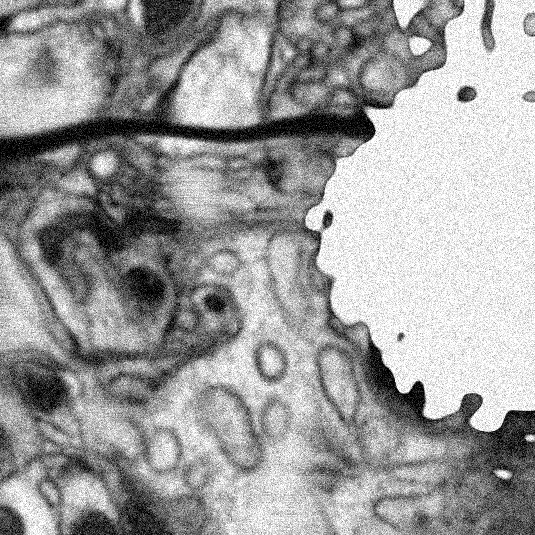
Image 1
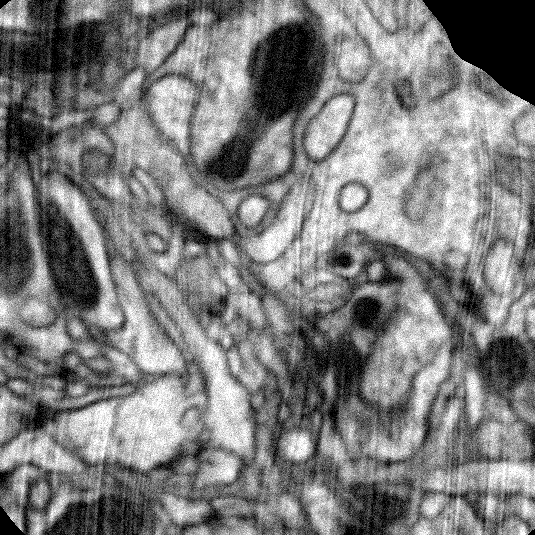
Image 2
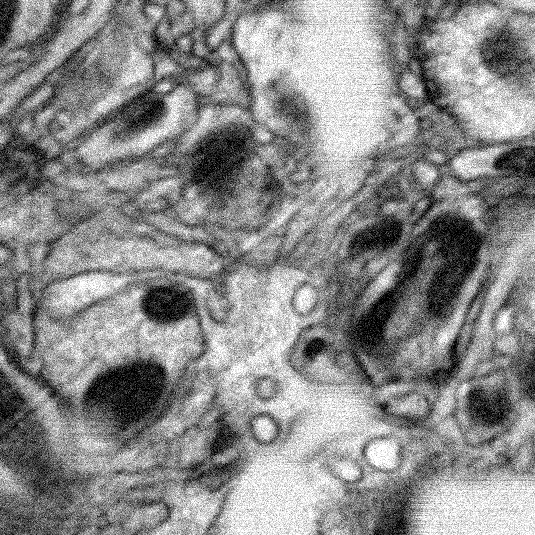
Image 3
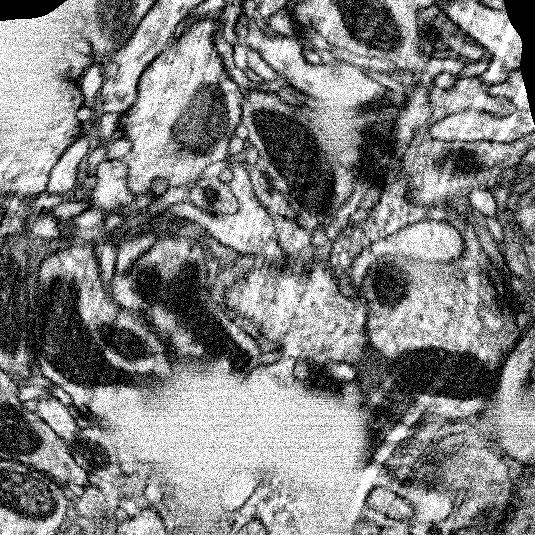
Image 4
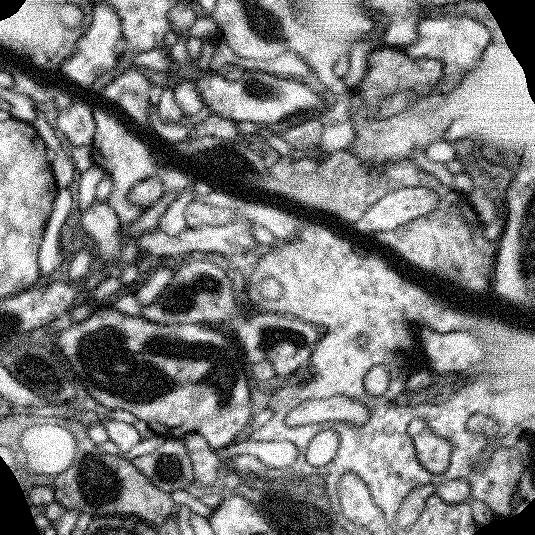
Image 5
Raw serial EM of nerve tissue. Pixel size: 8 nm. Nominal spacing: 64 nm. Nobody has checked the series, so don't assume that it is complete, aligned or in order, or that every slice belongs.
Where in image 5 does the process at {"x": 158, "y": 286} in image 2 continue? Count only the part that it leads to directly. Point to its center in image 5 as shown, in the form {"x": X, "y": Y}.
{"x": 147, "y": 193}

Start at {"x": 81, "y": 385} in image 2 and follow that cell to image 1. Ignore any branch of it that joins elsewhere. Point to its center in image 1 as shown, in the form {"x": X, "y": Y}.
{"x": 290, "y": 52}

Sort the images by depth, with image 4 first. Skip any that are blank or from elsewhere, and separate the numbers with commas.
4, 5, 3, 1, 2

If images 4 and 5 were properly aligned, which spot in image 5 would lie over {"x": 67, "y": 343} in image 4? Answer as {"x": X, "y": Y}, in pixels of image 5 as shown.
{"x": 124, "y": 371}

